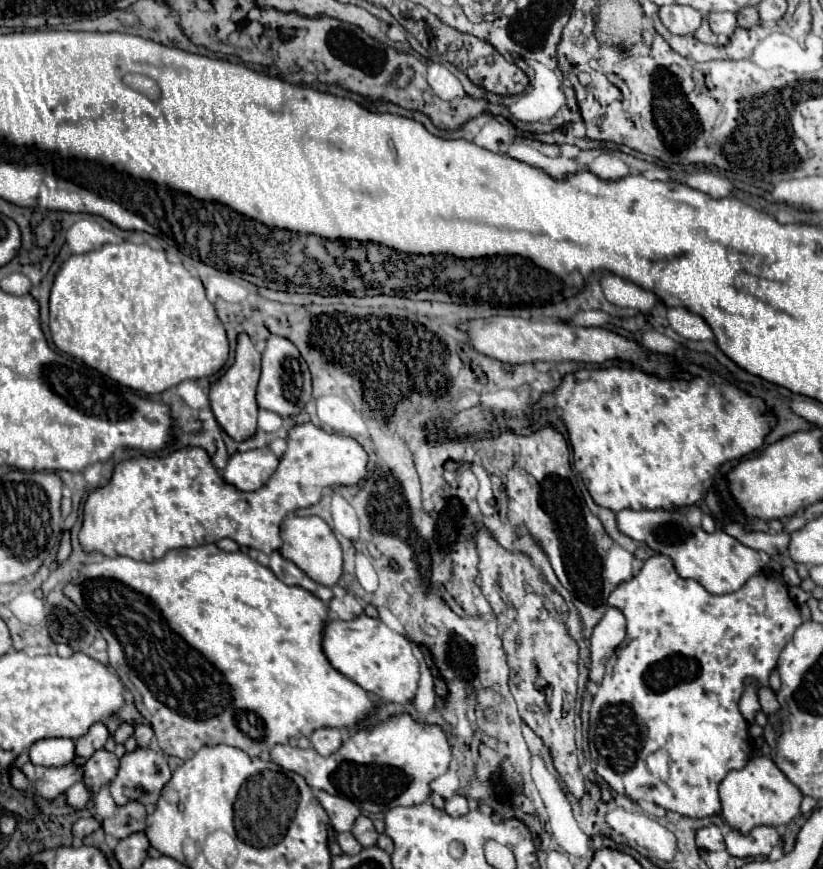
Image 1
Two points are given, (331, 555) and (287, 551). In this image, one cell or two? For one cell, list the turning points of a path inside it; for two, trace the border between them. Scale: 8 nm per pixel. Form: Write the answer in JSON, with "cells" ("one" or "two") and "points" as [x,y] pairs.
{"cells":"one","points":[[331,552],[308,548]]}

